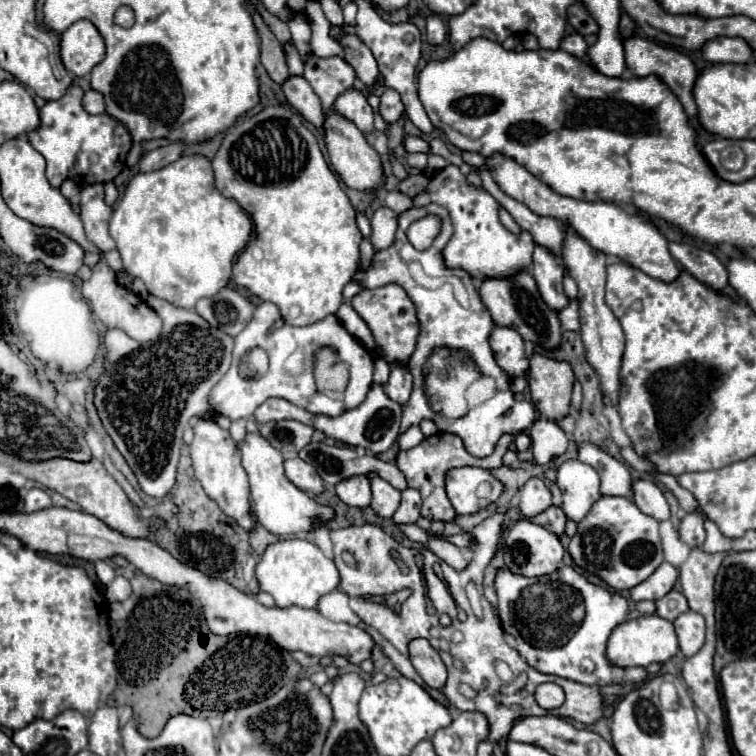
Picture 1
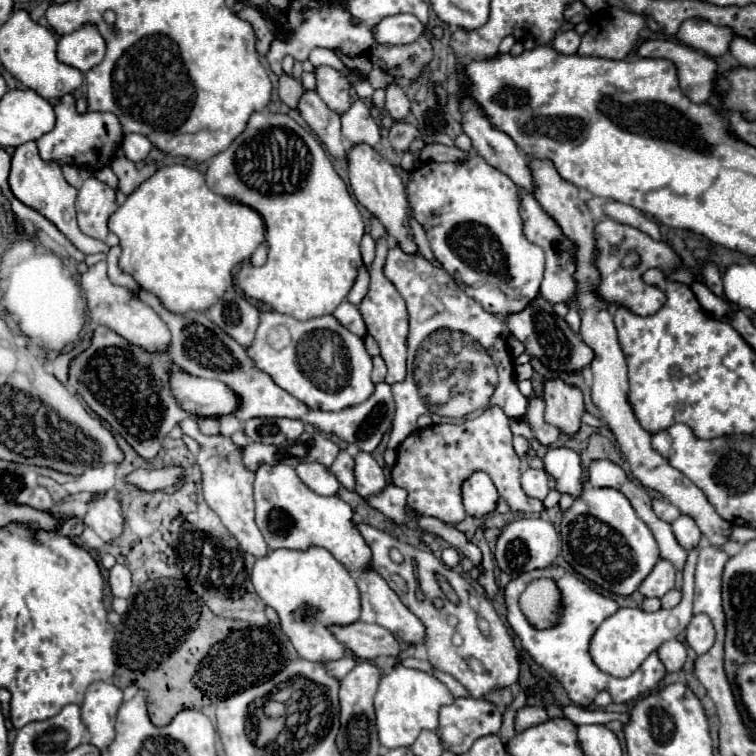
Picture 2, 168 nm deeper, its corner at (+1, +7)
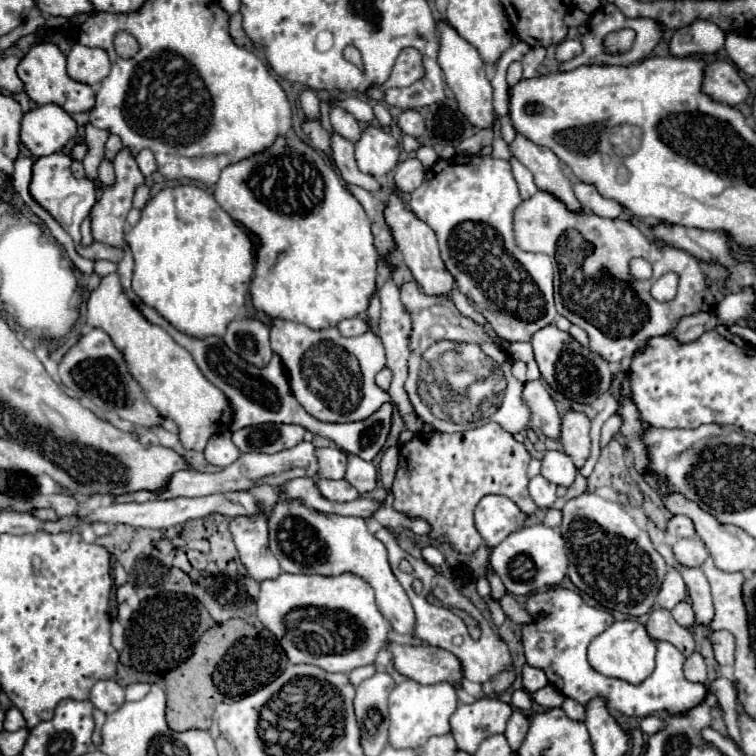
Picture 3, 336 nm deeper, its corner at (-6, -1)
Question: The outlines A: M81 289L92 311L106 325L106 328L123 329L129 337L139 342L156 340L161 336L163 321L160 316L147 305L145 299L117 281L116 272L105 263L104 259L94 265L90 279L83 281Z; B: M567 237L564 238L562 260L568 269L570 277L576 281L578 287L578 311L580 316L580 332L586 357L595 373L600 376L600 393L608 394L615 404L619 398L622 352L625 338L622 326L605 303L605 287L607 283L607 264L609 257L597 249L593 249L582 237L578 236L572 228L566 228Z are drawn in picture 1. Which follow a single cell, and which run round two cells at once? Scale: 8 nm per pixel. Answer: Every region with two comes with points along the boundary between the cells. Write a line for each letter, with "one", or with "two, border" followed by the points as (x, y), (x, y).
A: one
B: one

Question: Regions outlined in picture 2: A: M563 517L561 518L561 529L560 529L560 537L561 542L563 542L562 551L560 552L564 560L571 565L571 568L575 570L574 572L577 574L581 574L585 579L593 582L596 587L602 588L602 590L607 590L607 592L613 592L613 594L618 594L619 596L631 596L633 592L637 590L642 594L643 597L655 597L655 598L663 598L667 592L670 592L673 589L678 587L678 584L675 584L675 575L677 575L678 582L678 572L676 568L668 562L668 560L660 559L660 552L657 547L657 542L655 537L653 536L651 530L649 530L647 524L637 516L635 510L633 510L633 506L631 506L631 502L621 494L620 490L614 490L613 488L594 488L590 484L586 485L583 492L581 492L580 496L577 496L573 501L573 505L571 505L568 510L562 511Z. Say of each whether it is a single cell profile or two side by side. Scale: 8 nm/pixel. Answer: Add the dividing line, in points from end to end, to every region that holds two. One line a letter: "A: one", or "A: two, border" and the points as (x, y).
A: two, border (660, 559), (639, 584), (638, 589)

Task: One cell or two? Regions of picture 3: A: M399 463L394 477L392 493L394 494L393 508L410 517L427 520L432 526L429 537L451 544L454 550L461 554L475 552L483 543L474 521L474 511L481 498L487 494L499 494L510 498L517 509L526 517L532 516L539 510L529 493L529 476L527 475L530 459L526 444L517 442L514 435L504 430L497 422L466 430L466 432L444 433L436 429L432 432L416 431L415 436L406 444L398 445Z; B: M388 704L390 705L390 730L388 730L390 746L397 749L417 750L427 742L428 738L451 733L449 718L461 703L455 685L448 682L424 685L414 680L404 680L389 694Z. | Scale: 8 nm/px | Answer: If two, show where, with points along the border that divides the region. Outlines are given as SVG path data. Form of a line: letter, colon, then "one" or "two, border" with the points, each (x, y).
A: one
B: one

